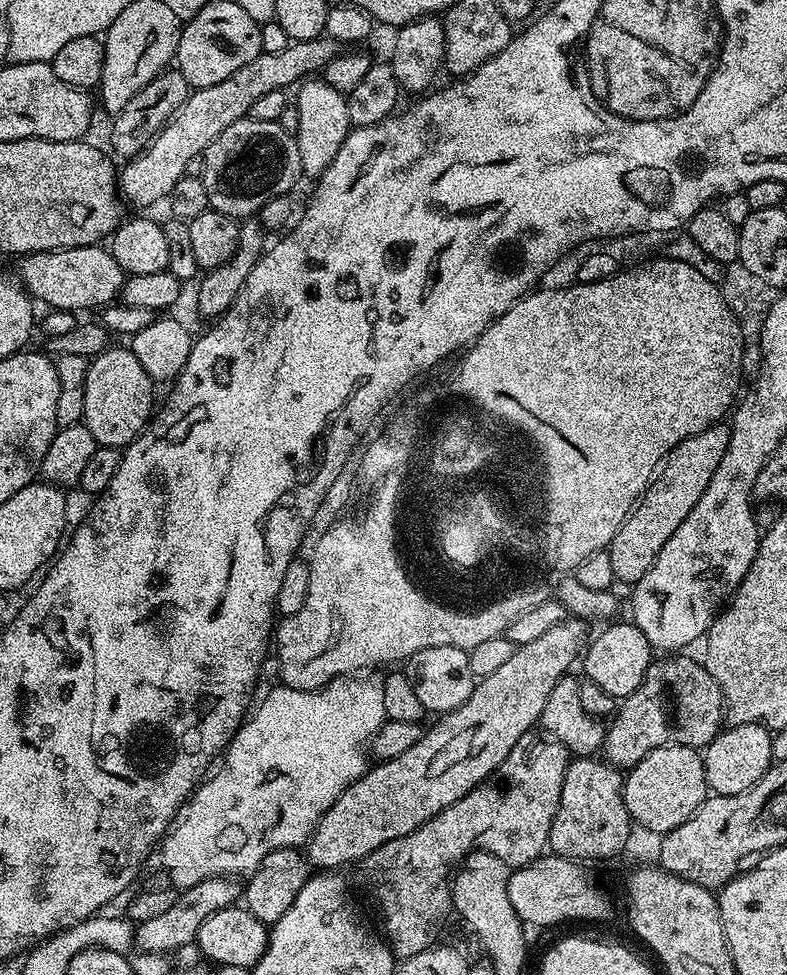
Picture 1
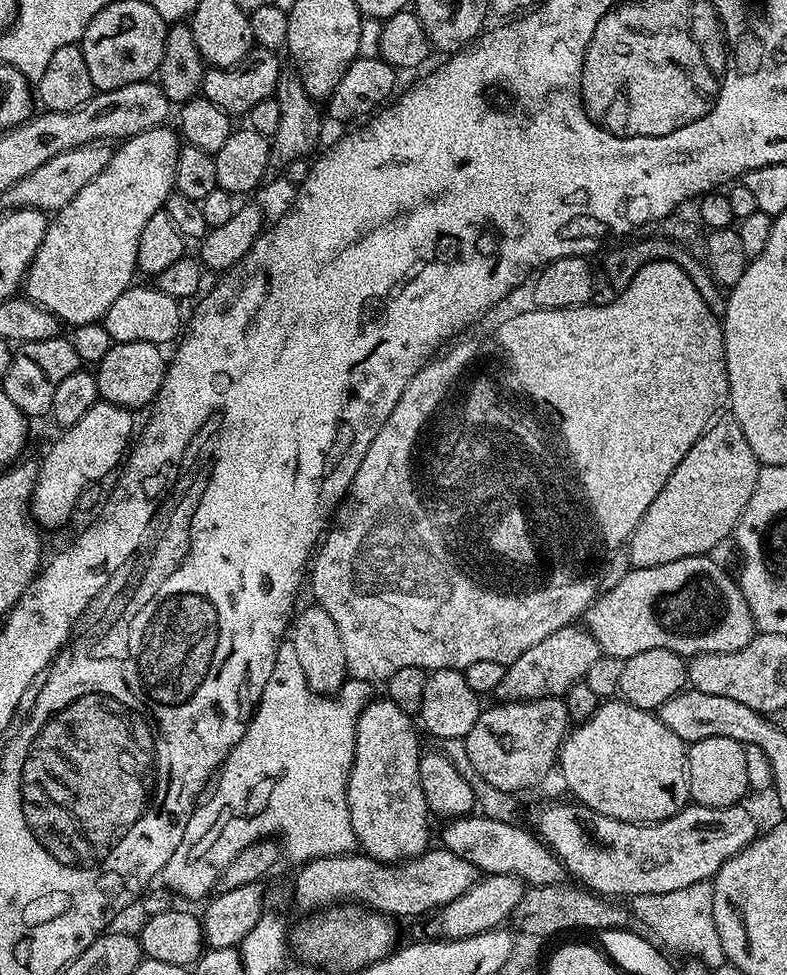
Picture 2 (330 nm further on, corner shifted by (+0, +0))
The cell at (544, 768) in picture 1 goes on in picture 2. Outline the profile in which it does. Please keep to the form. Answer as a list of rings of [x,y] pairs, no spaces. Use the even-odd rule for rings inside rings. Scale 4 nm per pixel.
[[[551,696],[550,698],[538,698],[537,700],[518,700],[515,702],[500,702],[497,703],[497,708],[485,707],[480,713],[478,722],[474,722],[474,730],[470,730],[470,734],[464,737],[464,745],[466,746],[466,754],[470,754],[470,762],[474,766],[474,770],[479,774],[481,781],[484,784],[493,784],[498,786],[498,790],[503,792],[511,792],[513,794],[520,794],[523,788],[532,788],[548,771],[555,769],[558,764],[558,757],[560,755],[560,745],[564,743],[565,736],[570,731],[570,721],[566,714],[566,706],[563,699],[558,696]]]

